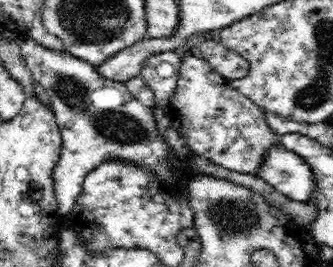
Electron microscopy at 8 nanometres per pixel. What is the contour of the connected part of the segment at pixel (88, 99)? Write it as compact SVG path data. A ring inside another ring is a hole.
M34 39L20 41L21 55L27 67L31 70L35 81L43 86L46 95L52 101L51 109L55 113L59 130L61 131L61 150L52 180L54 186L54 197L57 201L57 213L65 218L72 211L77 197L83 188L83 181L92 169L98 168L106 160L124 160L136 162L142 165L149 173L158 175L164 182L172 178L170 166L168 166L167 145L158 135L154 109L147 107L137 101L130 93L123 82L104 80L98 74L96 67L92 66L79 57L74 57L66 51L52 51L38 46Z

